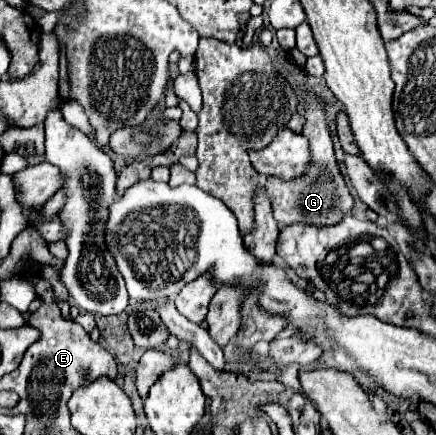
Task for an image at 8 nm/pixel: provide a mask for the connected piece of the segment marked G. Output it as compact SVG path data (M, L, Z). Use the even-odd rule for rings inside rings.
M304 94L308 100L306 106L306 124L302 134L310 140L310 150L312 150L312 168L306 172L306 176L294 180L294 182L282 182L278 178L266 178L266 190L272 200L272 210L276 222L282 224L316 224L316 226L328 226L340 222L352 208L352 196L344 184L344 178L338 170L336 158L334 158L334 148L332 148L332 138L326 128L324 120L324 104L312 94Z

